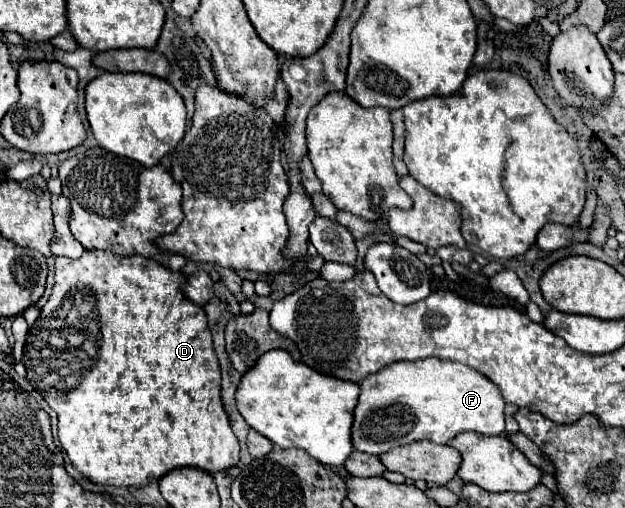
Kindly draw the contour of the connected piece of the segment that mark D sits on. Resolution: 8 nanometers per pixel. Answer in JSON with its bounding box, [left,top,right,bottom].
[23,250,239,488]

